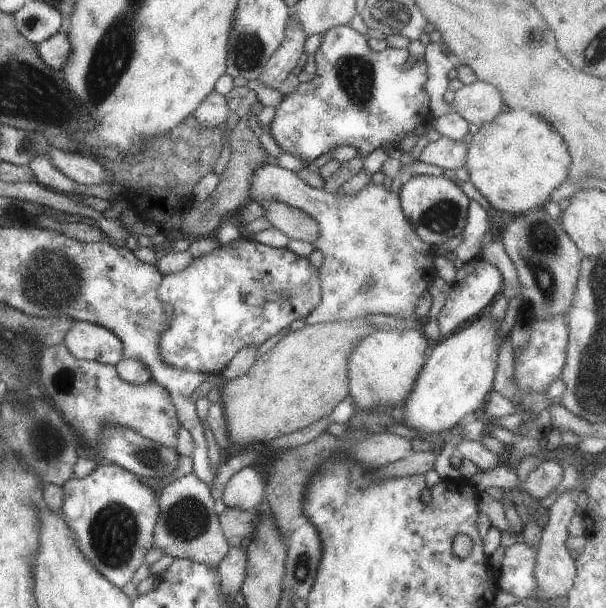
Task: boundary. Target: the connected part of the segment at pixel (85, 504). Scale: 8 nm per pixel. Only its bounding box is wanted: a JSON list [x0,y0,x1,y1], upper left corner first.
[62,462,159,588]

